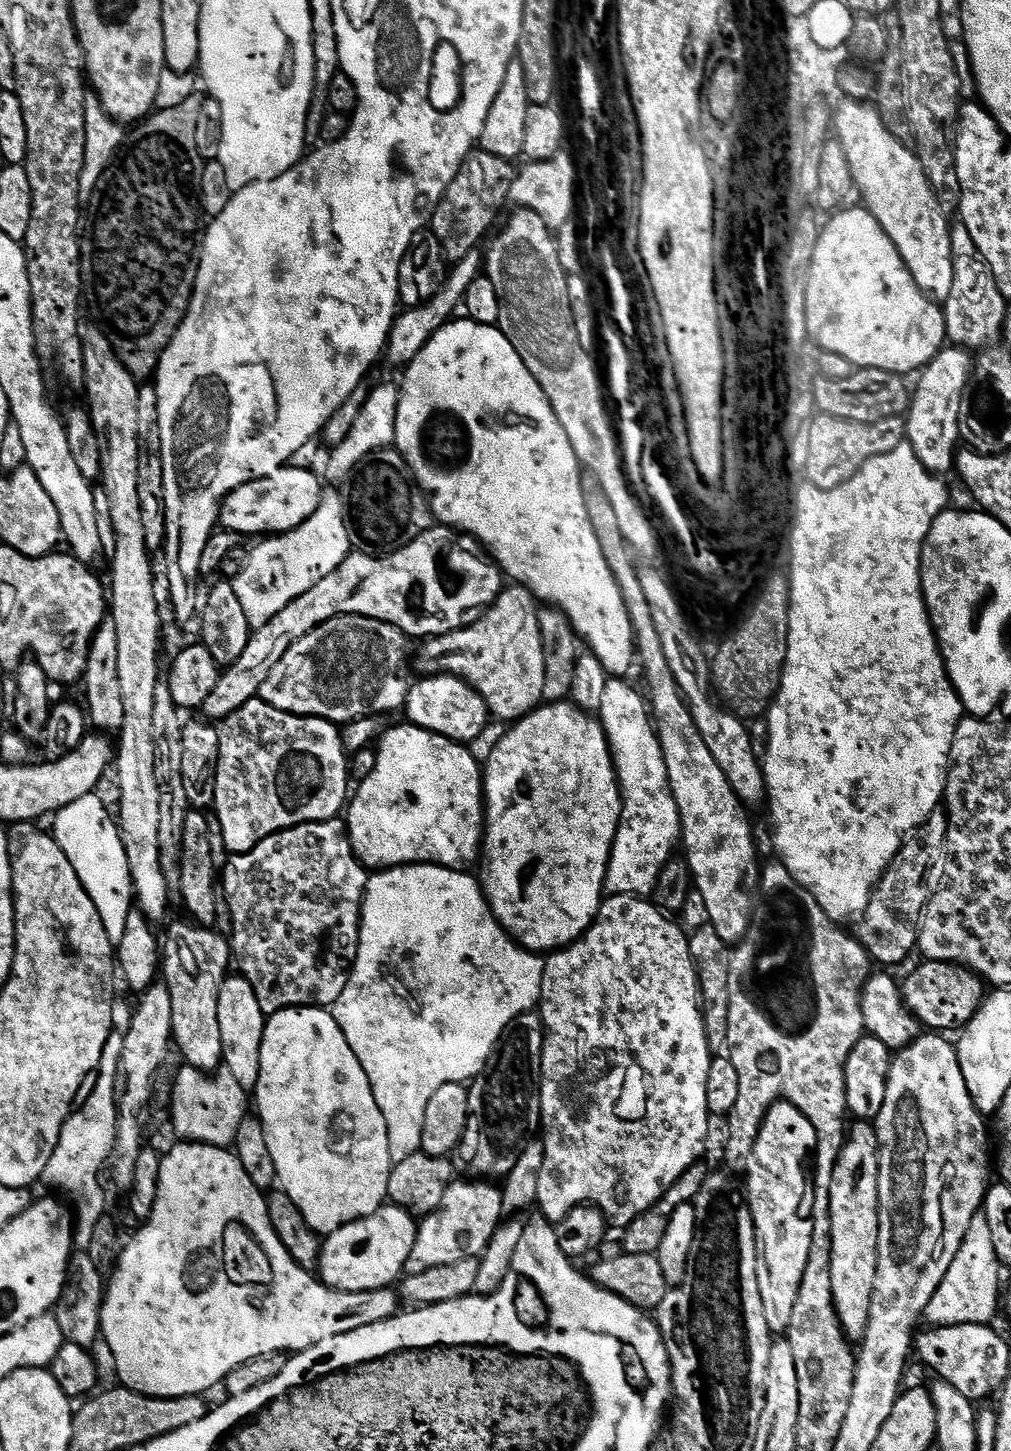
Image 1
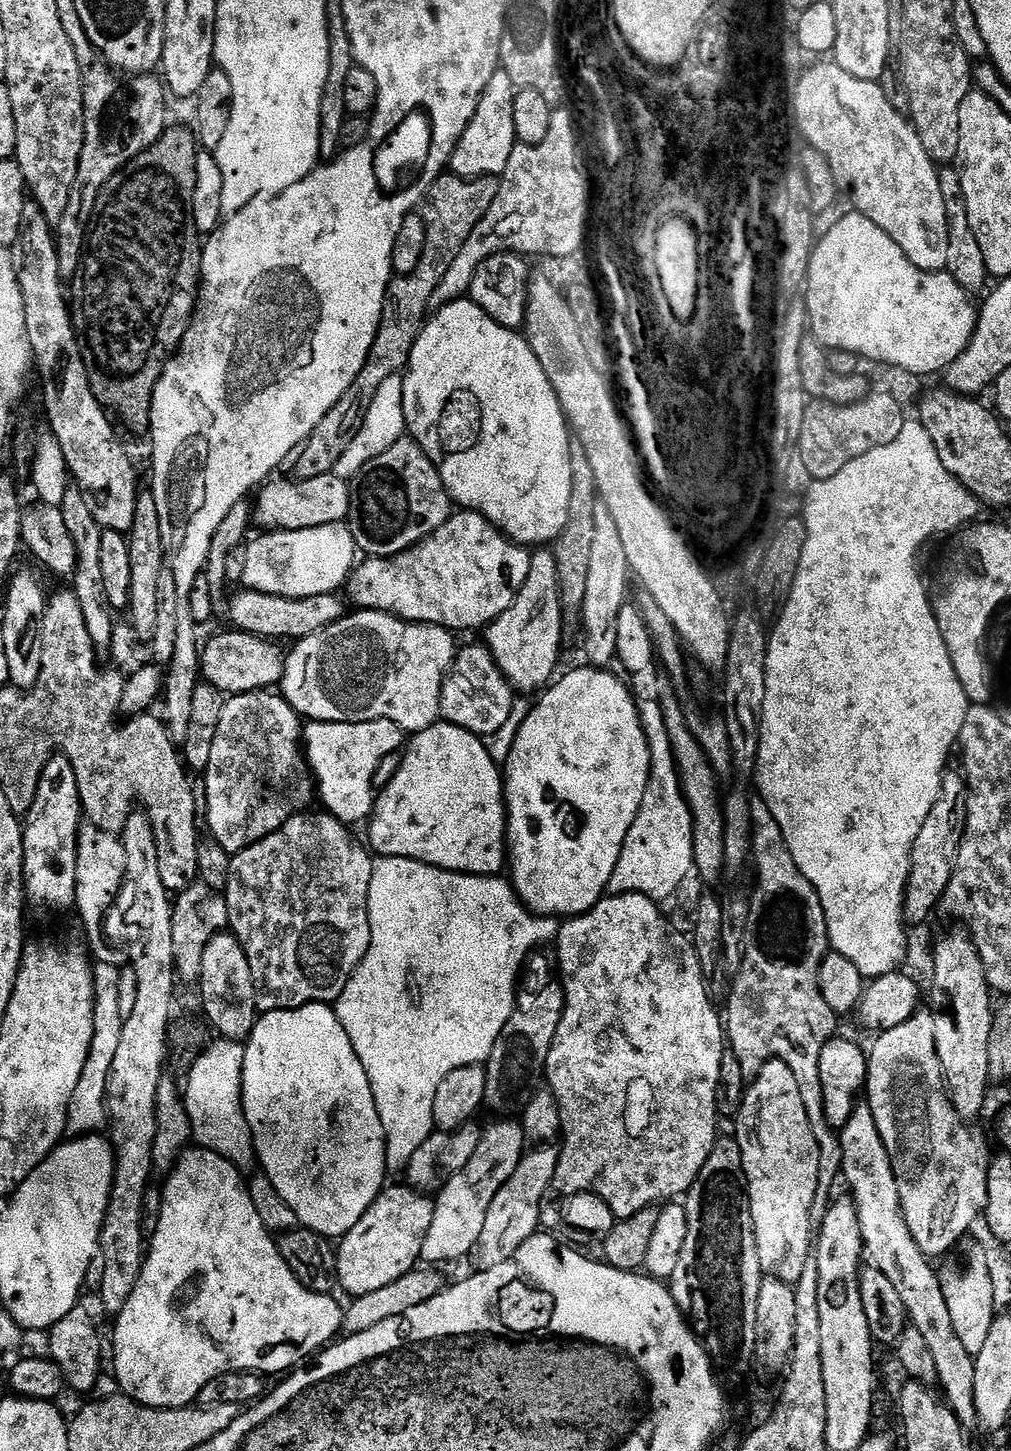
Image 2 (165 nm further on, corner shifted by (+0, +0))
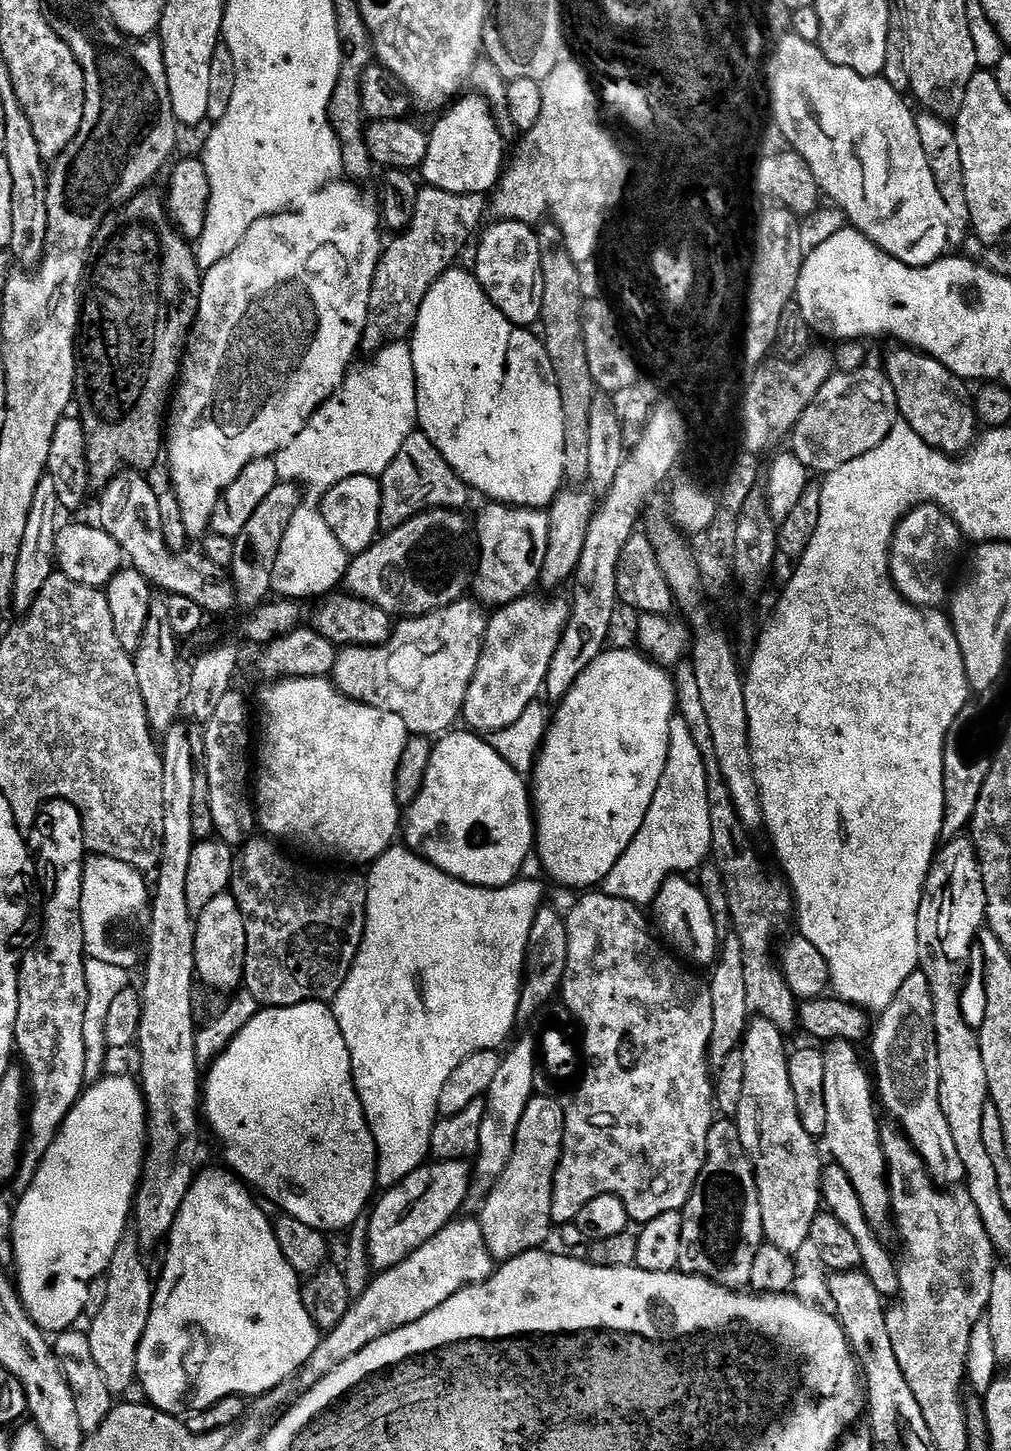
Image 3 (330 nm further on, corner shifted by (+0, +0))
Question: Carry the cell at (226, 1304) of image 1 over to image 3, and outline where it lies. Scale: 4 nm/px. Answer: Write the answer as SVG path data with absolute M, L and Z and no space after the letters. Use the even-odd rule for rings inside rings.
M208 1168L205 1172L203 1169L197 1175L182 1202L182 1210L178 1210L178 1218L174 1218L174 1226L166 1237L168 1253L164 1256L164 1273L155 1281L150 1318L136 1351L136 1378L144 1387L147 1403L171 1416L183 1417L194 1410L206 1410L206 1406L214 1406L214 1402L227 1396L265 1396L279 1384L289 1383L308 1363L322 1339L320 1329L312 1321L310 1314L306 1314L306 1306L302 1306L301 1277L297 1276L290 1262L286 1262L286 1254L282 1254L282 1246L278 1246L278 1238L272 1229L273 1221L270 1216L268 1220L267 1214L256 1205L257 1197L231 1171L220 1168ZM168 1388L172 1392L192 1392L196 1388L196 1396L168 1396Z

